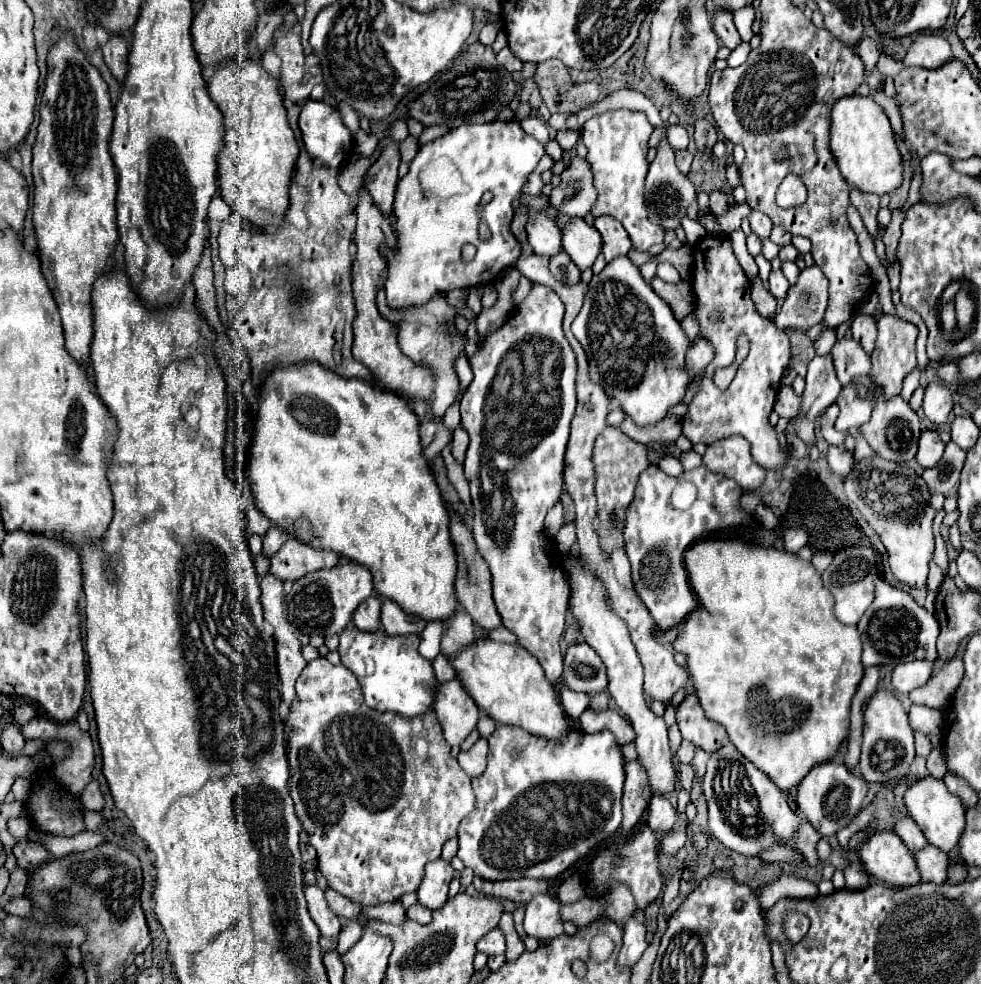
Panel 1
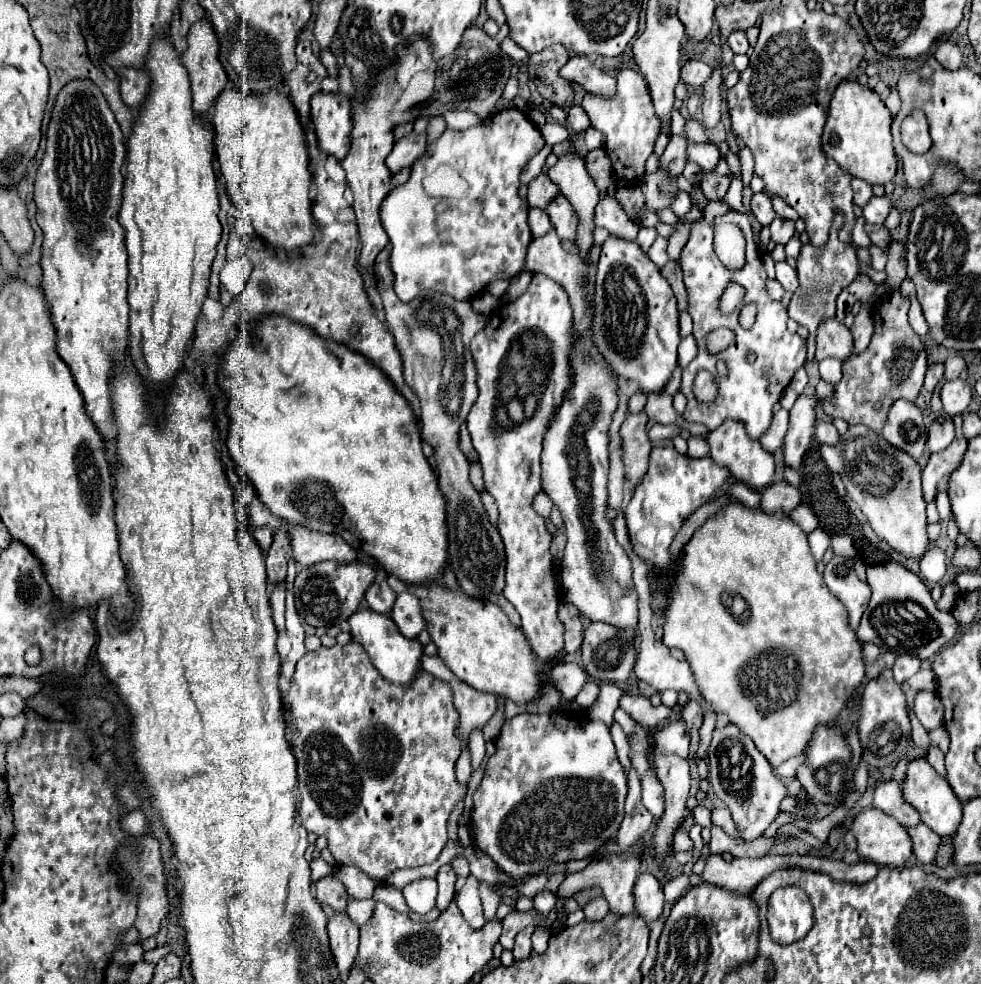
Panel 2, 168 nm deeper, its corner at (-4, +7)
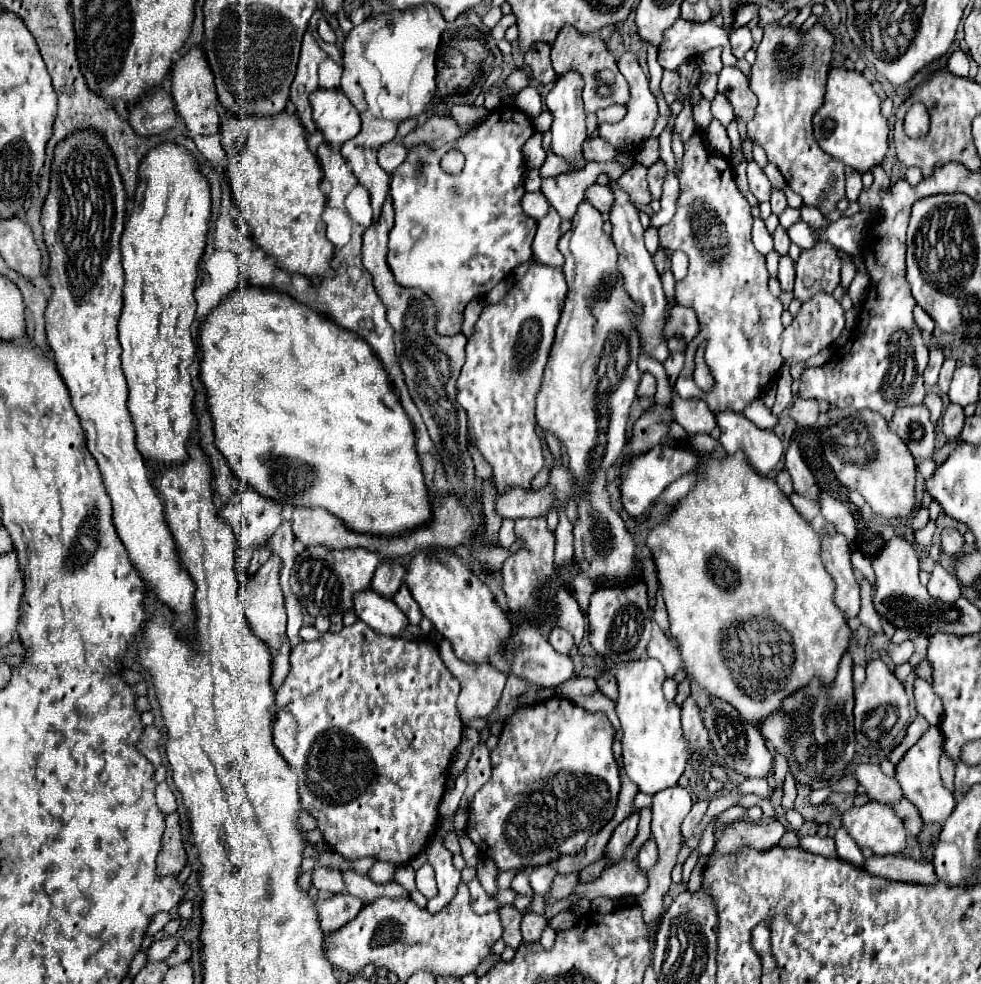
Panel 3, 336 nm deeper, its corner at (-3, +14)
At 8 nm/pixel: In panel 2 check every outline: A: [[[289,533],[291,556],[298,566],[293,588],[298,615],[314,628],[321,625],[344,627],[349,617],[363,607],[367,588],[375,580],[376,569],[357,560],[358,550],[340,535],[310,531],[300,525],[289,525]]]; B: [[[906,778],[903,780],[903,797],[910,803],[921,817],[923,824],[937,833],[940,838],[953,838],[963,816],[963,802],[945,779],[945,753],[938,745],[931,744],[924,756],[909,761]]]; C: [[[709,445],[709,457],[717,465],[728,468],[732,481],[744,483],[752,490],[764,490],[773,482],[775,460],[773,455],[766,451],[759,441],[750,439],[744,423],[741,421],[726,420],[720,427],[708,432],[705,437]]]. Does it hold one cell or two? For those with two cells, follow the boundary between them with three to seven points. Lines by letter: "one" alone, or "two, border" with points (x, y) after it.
A: two, border (356, 560), (345, 563), (326, 560), (298, 569)
B: two, border (924, 756), (927, 762), (944, 776)
C: one

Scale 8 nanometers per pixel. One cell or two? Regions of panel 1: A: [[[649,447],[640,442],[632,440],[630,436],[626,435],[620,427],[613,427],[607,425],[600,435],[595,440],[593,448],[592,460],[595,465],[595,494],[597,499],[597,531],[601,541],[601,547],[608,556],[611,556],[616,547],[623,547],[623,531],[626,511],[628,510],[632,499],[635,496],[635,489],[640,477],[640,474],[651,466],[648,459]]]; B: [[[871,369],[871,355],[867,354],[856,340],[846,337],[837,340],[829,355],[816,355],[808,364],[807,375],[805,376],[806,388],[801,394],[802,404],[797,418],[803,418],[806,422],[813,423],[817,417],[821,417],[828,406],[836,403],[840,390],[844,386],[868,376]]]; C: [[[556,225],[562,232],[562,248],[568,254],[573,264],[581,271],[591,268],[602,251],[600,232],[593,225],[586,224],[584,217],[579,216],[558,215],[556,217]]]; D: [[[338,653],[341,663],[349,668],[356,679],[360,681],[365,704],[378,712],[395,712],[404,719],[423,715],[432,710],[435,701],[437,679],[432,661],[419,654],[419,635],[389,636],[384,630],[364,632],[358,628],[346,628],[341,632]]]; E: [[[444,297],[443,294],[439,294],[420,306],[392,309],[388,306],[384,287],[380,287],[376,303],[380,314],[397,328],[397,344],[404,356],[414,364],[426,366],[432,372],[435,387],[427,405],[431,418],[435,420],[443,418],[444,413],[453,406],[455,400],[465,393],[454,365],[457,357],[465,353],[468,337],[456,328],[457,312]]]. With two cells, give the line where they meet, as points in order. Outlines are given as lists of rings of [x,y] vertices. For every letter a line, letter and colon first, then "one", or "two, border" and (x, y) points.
A: one
B: two, border (829, 354), (836, 378), (842, 387)
C: one
D: one
E: one

